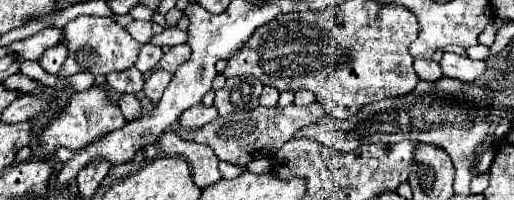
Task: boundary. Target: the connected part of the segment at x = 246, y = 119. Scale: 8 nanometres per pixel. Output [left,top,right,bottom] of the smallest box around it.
[176,102,328,166]

